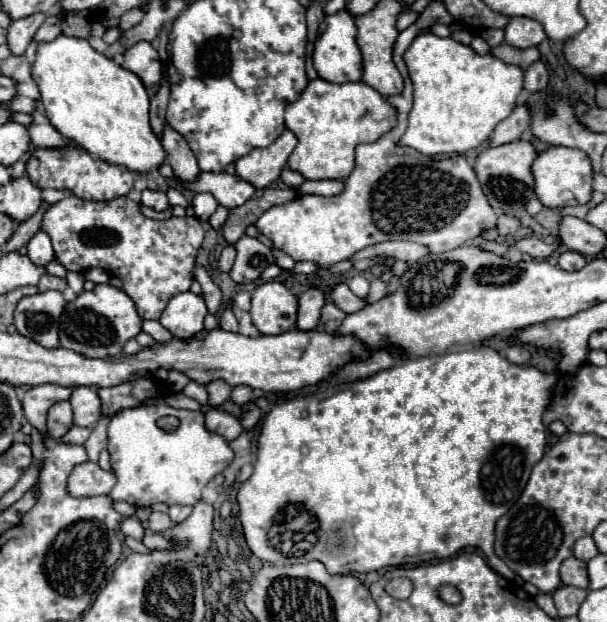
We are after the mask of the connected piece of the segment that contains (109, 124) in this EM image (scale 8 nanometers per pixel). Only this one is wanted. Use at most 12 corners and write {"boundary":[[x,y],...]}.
{"boundary":[[60,34],[32,78],[90,156],[146,174],[166,150],[134,72]]}

